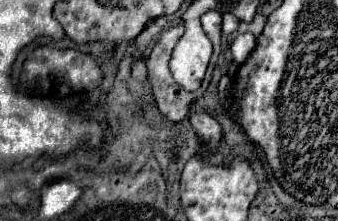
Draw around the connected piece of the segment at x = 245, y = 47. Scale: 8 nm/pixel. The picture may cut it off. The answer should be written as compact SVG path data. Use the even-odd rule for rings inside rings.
M237 36L233 40L233 62L243 64L255 48L255 36Z

